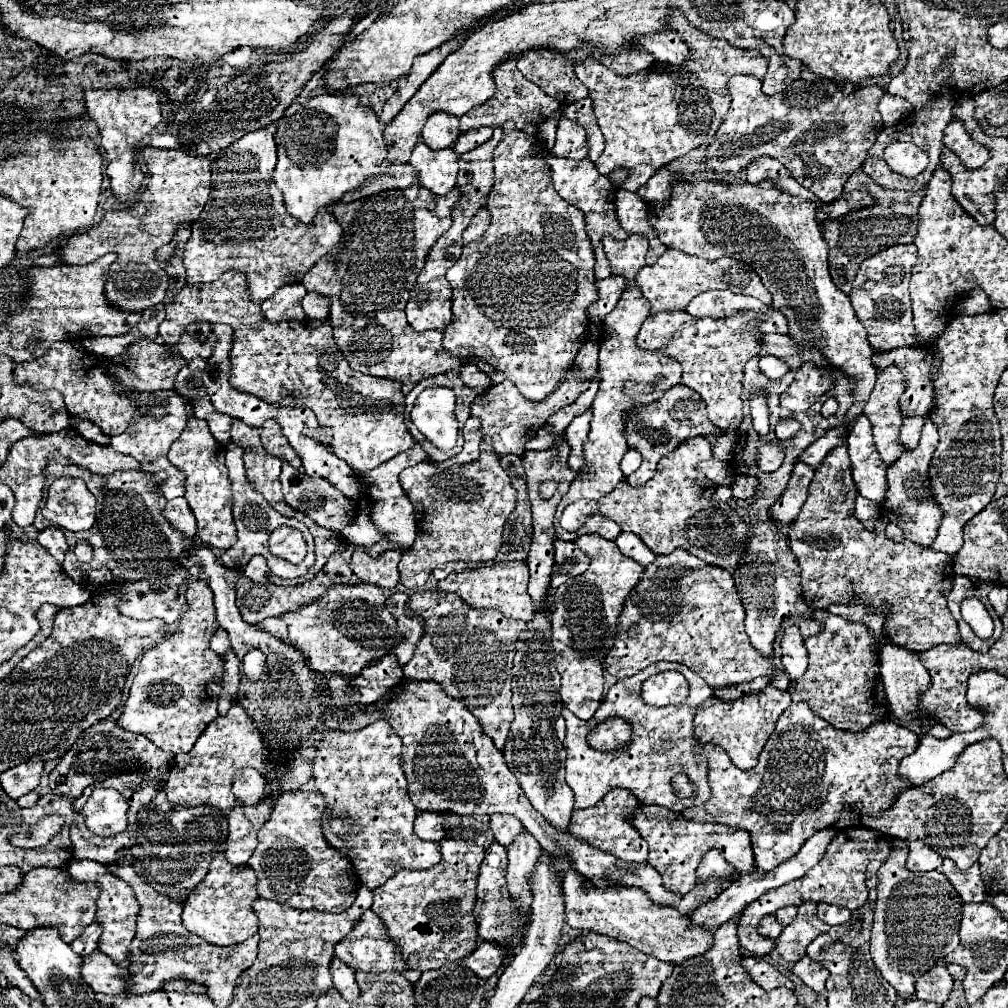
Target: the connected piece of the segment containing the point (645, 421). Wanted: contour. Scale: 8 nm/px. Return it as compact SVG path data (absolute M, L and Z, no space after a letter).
M677 384L673 386L659 402L643 406L641 410L635 410L627 424L625 424L625 438L629 442L631 448L637 448L643 454L643 464L637 472L633 472L631 476L627 476L627 482L633 488L643 486L655 472L659 460L663 456L667 456L669 452L673 452L673 448L677 448L677 444L681 444L687 438L693 436L711 436L717 434L717 426L707 418L707 410L705 410L705 402L701 400L701 396L697 396L697 392L693 392L691 388Z

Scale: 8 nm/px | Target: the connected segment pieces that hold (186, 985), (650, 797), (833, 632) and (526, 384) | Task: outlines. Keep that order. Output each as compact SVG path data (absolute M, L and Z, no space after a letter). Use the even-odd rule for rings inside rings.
M171 980L165 984L167 992L205 992L201 984L193 984L193 982L185 982L185 980Z
M655 662L647 666L645 670L637 672L635 676L627 680L619 680L611 690L607 692L603 704L599 706L593 720L583 722L575 718L569 710L563 710L561 716L567 722L567 736L565 736L565 752L567 752L567 784L575 792L575 808L589 808L597 804L609 790L613 788L627 788L631 790L641 802L645 804L657 804L663 808L669 808L673 812L681 812L689 806L699 806L709 798L709 784L707 784L707 764L705 758L695 750L699 740L693 736L693 716L701 702L705 702L711 696L711 688L693 674L687 666L679 662ZM663 670L679 670L687 682L689 682L689 696L681 704L669 704L663 708L653 708L645 704L639 696L641 684L651 674L663 672ZM609 718L625 718L631 726L631 740L627 746L619 748L617 752L601 752L593 750L587 744L587 734L599 724ZM687 774L689 780L695 784L697 792L691 798L681 798L673 790L673 776Z
M827 610L813 612L821 620L823 630L805 640L809 652L809 668L805 676L789 686L793 702L807 702L811 710L831 726L851 732L861 732L869 724L885 720L889 714L881 684L879 660L871 654L871 636L861 622L845 622Z
M505 122L503 124L503 140L499 142L499 146L493 152L493 164L495 164L495 184L491 194L487 196L487 210L491 212L491 226L489 230L477 240L471 242L463 248L461 258L447 270L447 280L453 288L453 324L445 328L443 332L443 346L445 350L449 350L455 356L463 358L463 364L475 364L481 372L485 372L493 384L499 384L503 380L511 380L519 392L533 402L541 402L545 400L545 396L549 396L549 392L553 392L557 388L557 384L561 384L561 378L565 378L565 372L569 372L573 368L573 360L577 358L577 352L581 350L581 344L585 344L589 340L589 314L587 308L591 304L597 302L597 288L595 288L595 276L593 276L593 268L595 268L595 256L593 256L593 248L591 248L591 240L585 232L585 216L579 208L573 208L569 202L565 202L557 190L553 188L553 180L551 180L551 172L545 164L545 154L547 148L539 142L539 138L533 134L525 134L521 130L515 128L513 122Z

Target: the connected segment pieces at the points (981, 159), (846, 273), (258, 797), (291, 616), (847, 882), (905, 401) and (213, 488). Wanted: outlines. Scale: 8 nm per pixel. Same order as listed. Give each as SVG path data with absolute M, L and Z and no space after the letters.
M953 118L943 130L943 144L963 162L967 170L981 168L989 160L989 148L977 144L965 130L965 124L961 124L957 118Z
M887 192L887 198L879 198L873 208L861 208L857 212L849 212L849 216L841 220L829 220L825 228L821 228L823 240L829 246L829 272L837 288L845 294L851 292L853 278L857 274L859 264L881 252L883 248L897 246L897 244L911 244L915 238L915 228L919 220L919 206L925 192L893 192L893 198Z
M245 768L241 772L235 774L233 780L233 794L237 804L261 804L261 800L269 798L269 788L267 788L267 780L251 768Z
M373 584L333 586L317 602L283 616L293 646L305 654L311 670L319 674L345 672L359 676L377 658L377 648L393 648L397 622L385 606L385 592Z
M849 826L841 832L837 832L837 836L829 842L829 848L825 850L825 856L817 862L817 866L813 866L803 878L797 878L781 888L769 890L765 892L765 896L759 896L753 904L747 904L741 914L739 914L739 922L737 922L737 938L743 950L755 954L755 956L765 956L773 950L775 940L767 940L763 936L759 936L757 926L759 920L765 914L775 914L779 908L785 906L799 906L805 900L813 901L817 904L837 904L849 910L857 910L867 902L867 886L865 886L865 868L871 860L879 860L885 862L891 854L891 840L885 834L867 828L867 826Z
M897 348L875 354L873 364L883 370L889 364L899 364L907 376L907 388L901 396L901 412L905 416L927 416L933 406L931 368L933 356L923 348Z
M195 416L189 418L187 428L173 442L169 462L185 474L185 500L197 518L197 538L219 550L229 550L235 540L235 522L231 514L231 488L225 468L225 446L221 446L209 432L207 422Z

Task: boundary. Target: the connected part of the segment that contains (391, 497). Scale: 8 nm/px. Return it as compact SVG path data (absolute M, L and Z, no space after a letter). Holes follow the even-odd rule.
M415 444L413 448L409 448L405 454L397 454L395 458L387 460L385 464L381 464L377 468L368 472L364 477L365 494L367 498L373 502L373 522L377 528L381 528L385 532L385 540L383 542L377 542L373 546L367 548L367 552L371 556L379 556L381 552L389 550L389 548L407 548L413 544L415 536L417 536L417 526L415 526L415 516L413 516L413 506L409 504L409 498L405 496L401 484L399 484L399 472L409 468L409 466L415 466L419 464L421 460L427 460L427 454L423 452L423 448L419 444ZM373 485L373 490L372 489Z

